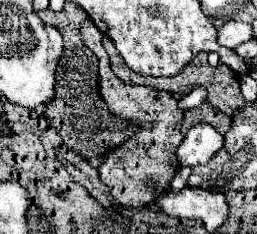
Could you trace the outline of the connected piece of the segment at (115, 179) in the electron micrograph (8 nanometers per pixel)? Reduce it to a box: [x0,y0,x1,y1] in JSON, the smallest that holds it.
[80,20,182,208]

